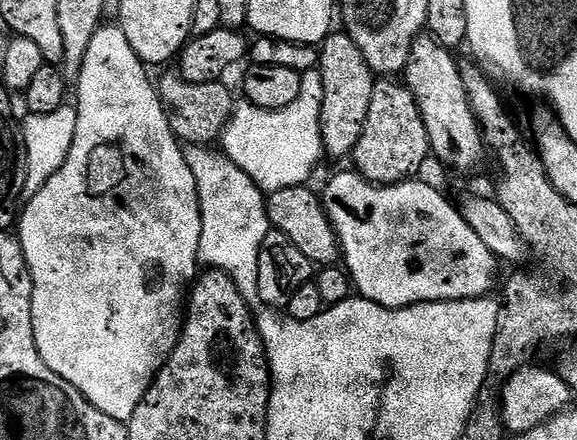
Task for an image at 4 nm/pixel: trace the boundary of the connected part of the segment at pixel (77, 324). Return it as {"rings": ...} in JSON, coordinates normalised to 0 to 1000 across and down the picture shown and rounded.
{"rings":[[[175,55],[163,89],[156,89],[156,109],[149,114],[149,134],[128,193],[133,295],[128,298],[127,330],[106,384],[80,414],[49,464],[40,468],[31,493],[31,520],[35,511],[31,545],[45,580],[45,598],[55,627],[59,770],[80,834],[87,834],[87,843],[114,861],[114,870],[121,870],[151,911],[170,925],[170,934],[191,943],[191,952],[218,961],[232,943],[232,934],[239,934],[239,916],[246,916],[251,889],[263,877],[263,866],[284,832],[288,814],[312,777],[315,695],[321,691],[329,650],[343,627],[340,582],[343,543],[350,534],[350,489],[340,409],[336,398],[329,398],[329,380],[319,359],[314,323],[295,289],[272,195],[256,177],[258,159],[232,116],[232,107],[225,107],[225,89],[218,89],[206,55],[187,55]]]}

